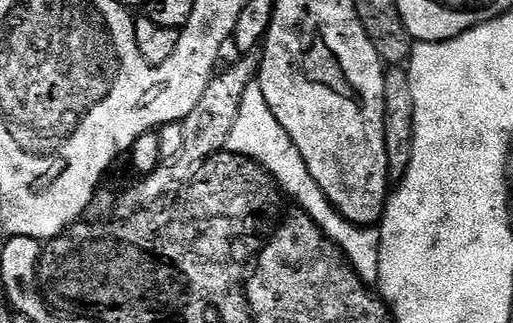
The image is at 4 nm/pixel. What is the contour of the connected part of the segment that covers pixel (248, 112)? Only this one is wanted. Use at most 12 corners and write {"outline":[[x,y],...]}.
{"outline":[[258,82],[244,89],[225,150],[259,163],[301,210],[322,190]]}

